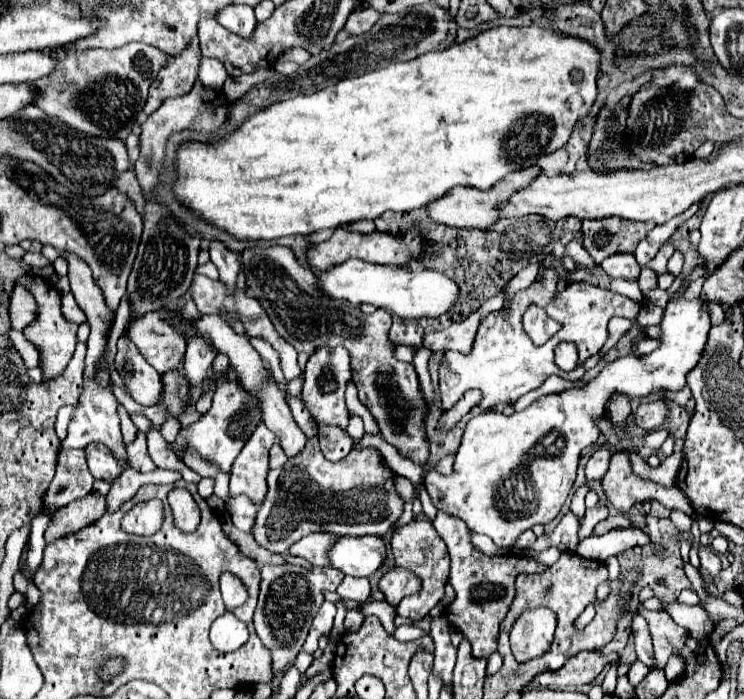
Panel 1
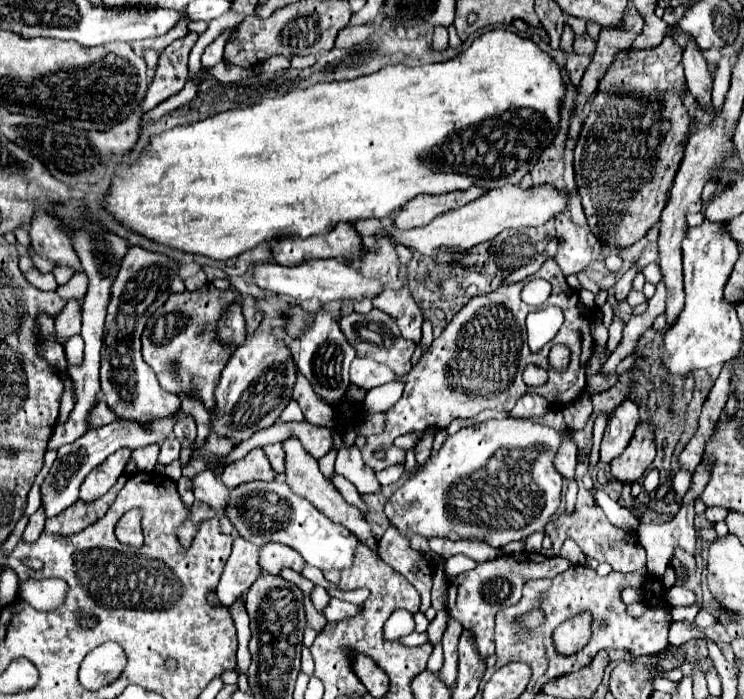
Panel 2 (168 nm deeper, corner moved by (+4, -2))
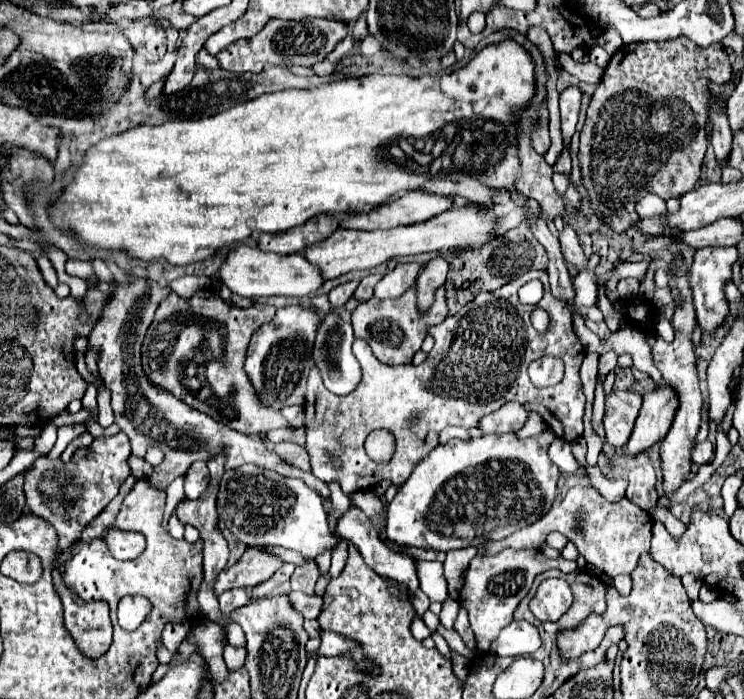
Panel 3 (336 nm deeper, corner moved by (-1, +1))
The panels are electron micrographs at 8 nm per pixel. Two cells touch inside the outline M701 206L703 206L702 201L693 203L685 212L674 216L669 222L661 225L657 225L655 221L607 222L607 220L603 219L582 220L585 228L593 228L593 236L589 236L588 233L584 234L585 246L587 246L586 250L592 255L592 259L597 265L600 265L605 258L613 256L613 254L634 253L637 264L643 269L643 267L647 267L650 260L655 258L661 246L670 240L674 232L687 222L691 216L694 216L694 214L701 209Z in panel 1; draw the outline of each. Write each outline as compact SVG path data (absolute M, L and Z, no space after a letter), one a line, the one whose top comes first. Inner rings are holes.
M702 201L693 203L685 212L674 216L673 219L669 220L666 224L655 226L655 229L653 229L649 235L639 241L634 255L641 269L647 267L649 261L655 258L661 246L670 240L674 232L687 222L691 216L694 216L694 214L701 209L701 206L703 206Z
M603 219L582 221L585 228L593 228L593 236L584 234L585 246L597 265L613 254L634 253L639 241L658 226L655 221L607 222Z

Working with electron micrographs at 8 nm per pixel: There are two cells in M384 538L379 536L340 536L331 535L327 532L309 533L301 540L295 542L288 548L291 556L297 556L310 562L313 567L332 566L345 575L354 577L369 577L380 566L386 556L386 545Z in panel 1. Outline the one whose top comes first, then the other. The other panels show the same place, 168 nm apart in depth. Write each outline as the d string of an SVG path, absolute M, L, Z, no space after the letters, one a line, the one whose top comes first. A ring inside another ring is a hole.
M327 532L309 533L301 540L295 542L288 548L291 556L297 556L310 562L313 567L325 567L329 565L327 561L327 550L336 542L336 535Z
M340 536L327 550L328 566L354 577L369 577L386 556L384 538L379 536Z

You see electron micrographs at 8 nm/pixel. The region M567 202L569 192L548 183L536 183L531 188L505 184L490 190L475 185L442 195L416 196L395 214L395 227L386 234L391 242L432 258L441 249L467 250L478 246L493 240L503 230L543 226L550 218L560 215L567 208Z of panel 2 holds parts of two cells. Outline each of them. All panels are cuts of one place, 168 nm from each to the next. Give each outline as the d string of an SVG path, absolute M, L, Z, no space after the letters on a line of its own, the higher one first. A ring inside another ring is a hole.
M536 183L531 188L522 188L521 184L505 184L499 188L490 189L486 195L474 202L436 216L426 226L400 230L393 227L387 236L393 243L402 244L407 249L414 249L420 254L432 258L441 249L467 250L482 242L493 240L503 230L526 229L543 226L550 218L556 218L567 208L569 192L559 190L555 185Z
M475 185L472 188L446 192L442 195L421 195L404 204L395 214L394 226L400 230L409 230L426 226L436 216L462 208L486 195L488 188Z

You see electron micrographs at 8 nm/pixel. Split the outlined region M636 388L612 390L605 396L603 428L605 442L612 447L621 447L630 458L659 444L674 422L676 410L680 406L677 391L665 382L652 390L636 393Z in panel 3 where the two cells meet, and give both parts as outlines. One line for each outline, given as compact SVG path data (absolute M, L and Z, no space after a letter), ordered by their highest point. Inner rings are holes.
M665 382L653 391L642 391L642 394L642 408L624 448L630 458L659 444L666 437L680 406L677 391Z
M636 388L612 390L605 396L603 428L605 442L612 447L624 449L630 440L636 418L640 414L643 394Z

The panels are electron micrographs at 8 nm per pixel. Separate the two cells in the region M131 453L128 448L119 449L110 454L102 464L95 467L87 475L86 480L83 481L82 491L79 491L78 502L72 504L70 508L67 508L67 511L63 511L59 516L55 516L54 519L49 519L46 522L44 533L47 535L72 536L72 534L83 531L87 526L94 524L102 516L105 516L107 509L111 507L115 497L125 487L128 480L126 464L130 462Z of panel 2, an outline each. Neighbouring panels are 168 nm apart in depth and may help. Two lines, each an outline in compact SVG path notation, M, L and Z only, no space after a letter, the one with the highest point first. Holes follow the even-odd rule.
M128 448L119 449L110 454L102 464L95 467L85 481L83 481L82 491L79 491L78 501L90 502L103 496L109 489L115 485L115 481L127 473L126 464L130 462L131 450Z
M123 473L115 481L115 485L103 496L96 498L95 501L75 502L70 508L67 508L67 511L63 511L54 519L49 519L46 522L44 533L47 535L72 536L72 534L83 531L90 524L94 524L102 516L105 516L107 509L111 507L119 491L125 487L127 480L128 474Z

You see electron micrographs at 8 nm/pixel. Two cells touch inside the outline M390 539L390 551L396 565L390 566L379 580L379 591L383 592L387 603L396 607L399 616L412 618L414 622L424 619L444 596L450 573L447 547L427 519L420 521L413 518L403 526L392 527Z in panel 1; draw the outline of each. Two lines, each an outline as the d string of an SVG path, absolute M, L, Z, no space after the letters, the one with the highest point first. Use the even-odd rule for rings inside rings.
M413 518L411 522L403 526L392 527L390 539L390 551L393 553L396 566L411 570L422 583L418 594L403 598L399 606L396 606L396 612L399 616L412 618L414 622L424 619L428 617L429 610L439 604L444 596L445 585L448 583L450 573L450 556L447 547L427 519L420 521Z
M390 566L379 580L379 591L385 595L385 600L391 606L399 606L403 598L418 594L422 583L411 570L402 566Z

